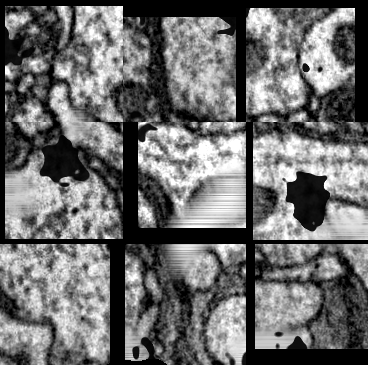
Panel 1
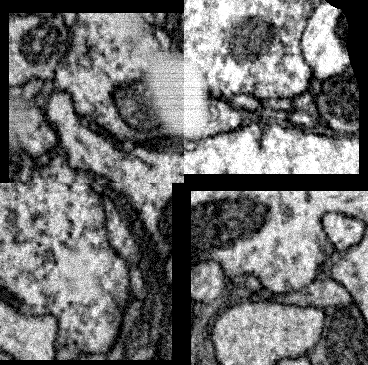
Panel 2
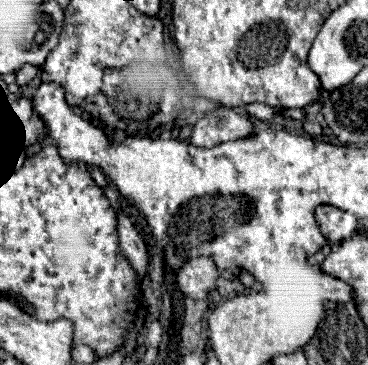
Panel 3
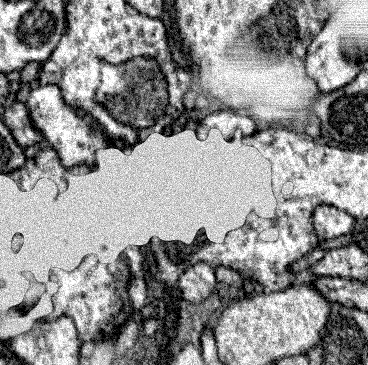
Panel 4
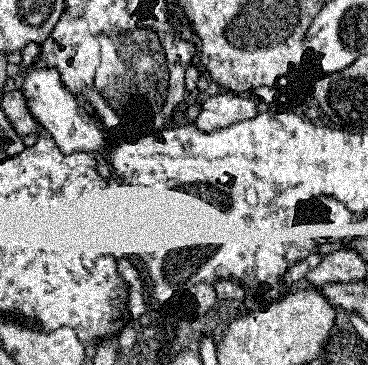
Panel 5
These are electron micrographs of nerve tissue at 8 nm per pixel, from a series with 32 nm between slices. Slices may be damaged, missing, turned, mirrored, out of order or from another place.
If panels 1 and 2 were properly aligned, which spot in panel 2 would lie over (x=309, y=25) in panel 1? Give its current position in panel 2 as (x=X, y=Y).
(x=312, y=8)

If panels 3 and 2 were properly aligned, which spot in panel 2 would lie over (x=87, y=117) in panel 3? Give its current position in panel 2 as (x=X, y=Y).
(x=96, y=129)

